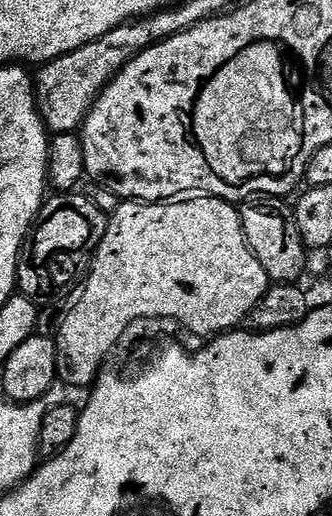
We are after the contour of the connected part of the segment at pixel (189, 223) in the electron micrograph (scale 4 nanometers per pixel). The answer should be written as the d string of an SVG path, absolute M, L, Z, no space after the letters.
M201 194L199 197L184 197L179 201L161 201L158 203L145 203L143 201L121 202L120 208L110 216L106 233L100 238L100 244L96 246L90 262L92 262L92 272L89 273L88 280L84 283L84 292L81 293L80 300L69 309L68 316L65 319L63 316L59 320L54 336L56 341L56 373L59 382L69 388L91 388L96 381L96 376L100 374L100 368L103 367L104 360L117 347L121 346L122 340L129 334L127 331L128 326L132 323L132 315L165 315L168 319L177 319L182 326L189 327L196 335L215 337L224 334L226 331L239 328L243 324L240 322L243 319L245 322L251 316L252 310L262 301L262 297L267 293L270 286L266 269L262 269L258 257L254 257L254 253L248 247L239 210L229 200L214 199L211 195L205 194Z

